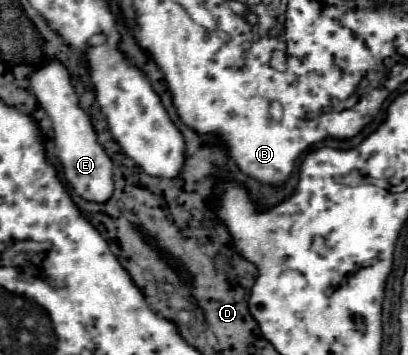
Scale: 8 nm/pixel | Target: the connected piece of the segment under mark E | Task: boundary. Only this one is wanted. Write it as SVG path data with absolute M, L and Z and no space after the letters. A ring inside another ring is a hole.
M51 58L47 64L33 70L29 82L33 94L39 100L39 106L51 118L55 130L55 150L57 150L57 158L63 164L67 182L85 200L107 202L113 194L113 162L97 140L97 132L93 128L91 116L79 104L79 94L71 84L71 72L57 58Z

